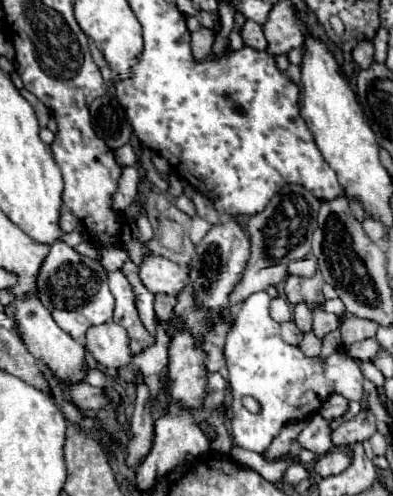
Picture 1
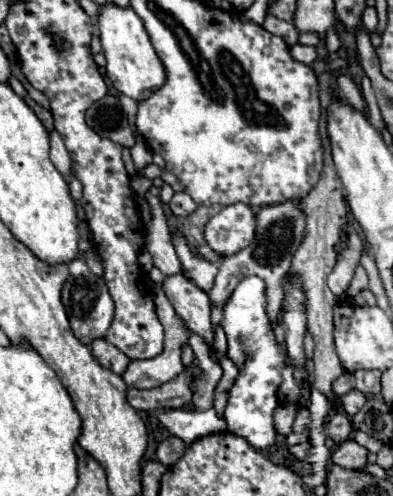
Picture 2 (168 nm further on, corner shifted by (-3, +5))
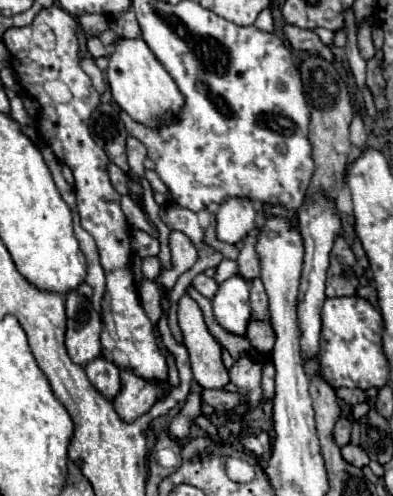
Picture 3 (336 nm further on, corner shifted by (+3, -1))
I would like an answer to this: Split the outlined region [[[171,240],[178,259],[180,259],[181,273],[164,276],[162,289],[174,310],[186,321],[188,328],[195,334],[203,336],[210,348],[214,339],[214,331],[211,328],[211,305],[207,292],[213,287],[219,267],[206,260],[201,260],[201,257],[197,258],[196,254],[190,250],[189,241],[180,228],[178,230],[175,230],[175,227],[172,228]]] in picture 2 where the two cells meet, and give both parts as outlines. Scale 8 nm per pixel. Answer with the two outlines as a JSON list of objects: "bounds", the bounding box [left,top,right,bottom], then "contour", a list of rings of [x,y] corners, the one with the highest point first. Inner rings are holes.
[{"bounds":[171,227,219,292],"contour":[[[175,227],[172,228],[171,240],[178,259],[180,259],[181,273],[189,277],[198,288],[209,292],[213,287],[219,267],[206,260],[201,260],[201,257],[197,258],[196,254],[190,250],[189,241],[180,228],[178,230],[175,230]]]},{"bounds":[162,273,214,348],"contour":[[[183,273],[164,276],[162,289],[174,310],[186,321],[188,328],[203,336],[210,348],[214,331],[211,328],[211,305],[207,292],[198,288]]]}]

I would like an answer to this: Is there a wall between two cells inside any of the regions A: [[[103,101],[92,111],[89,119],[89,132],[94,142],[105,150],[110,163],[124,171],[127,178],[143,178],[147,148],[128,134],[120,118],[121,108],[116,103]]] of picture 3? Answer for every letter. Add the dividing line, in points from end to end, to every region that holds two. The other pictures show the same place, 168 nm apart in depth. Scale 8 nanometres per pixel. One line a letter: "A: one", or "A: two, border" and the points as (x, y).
A: two, border (129, 135), (125, 139), (125, 149), (130, 175)

